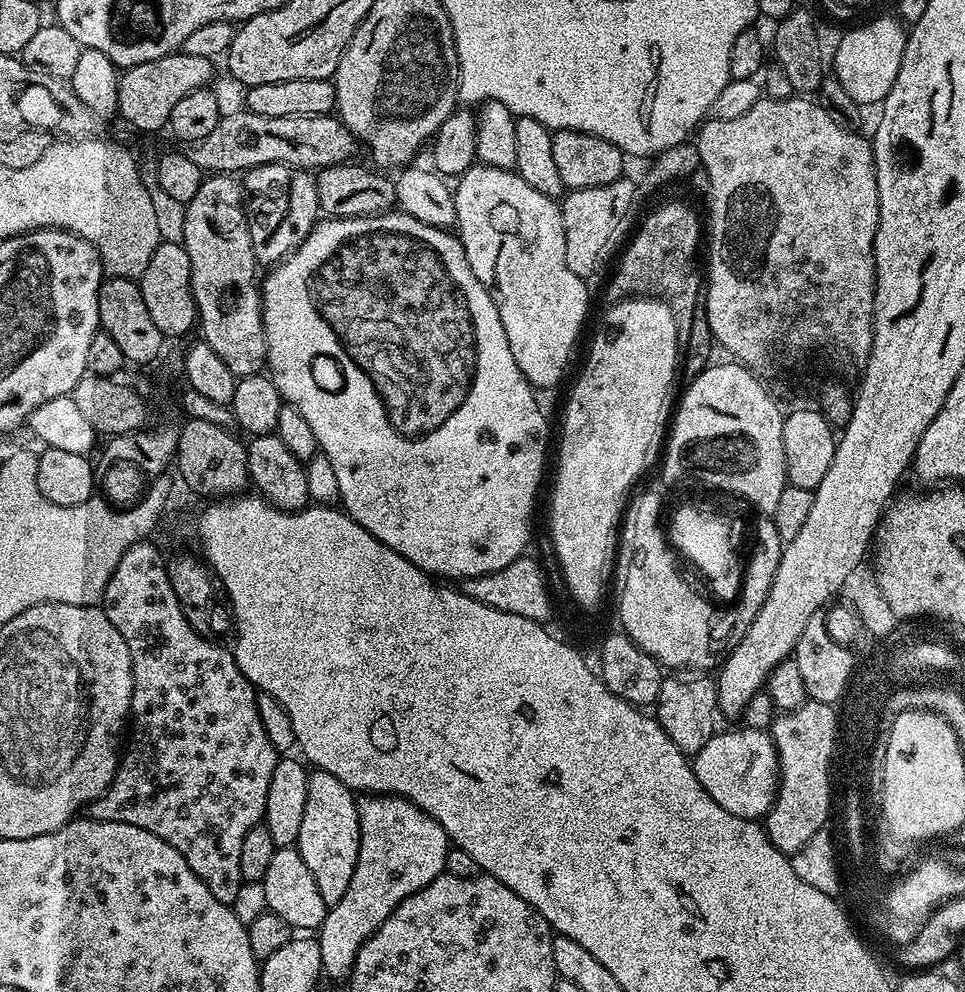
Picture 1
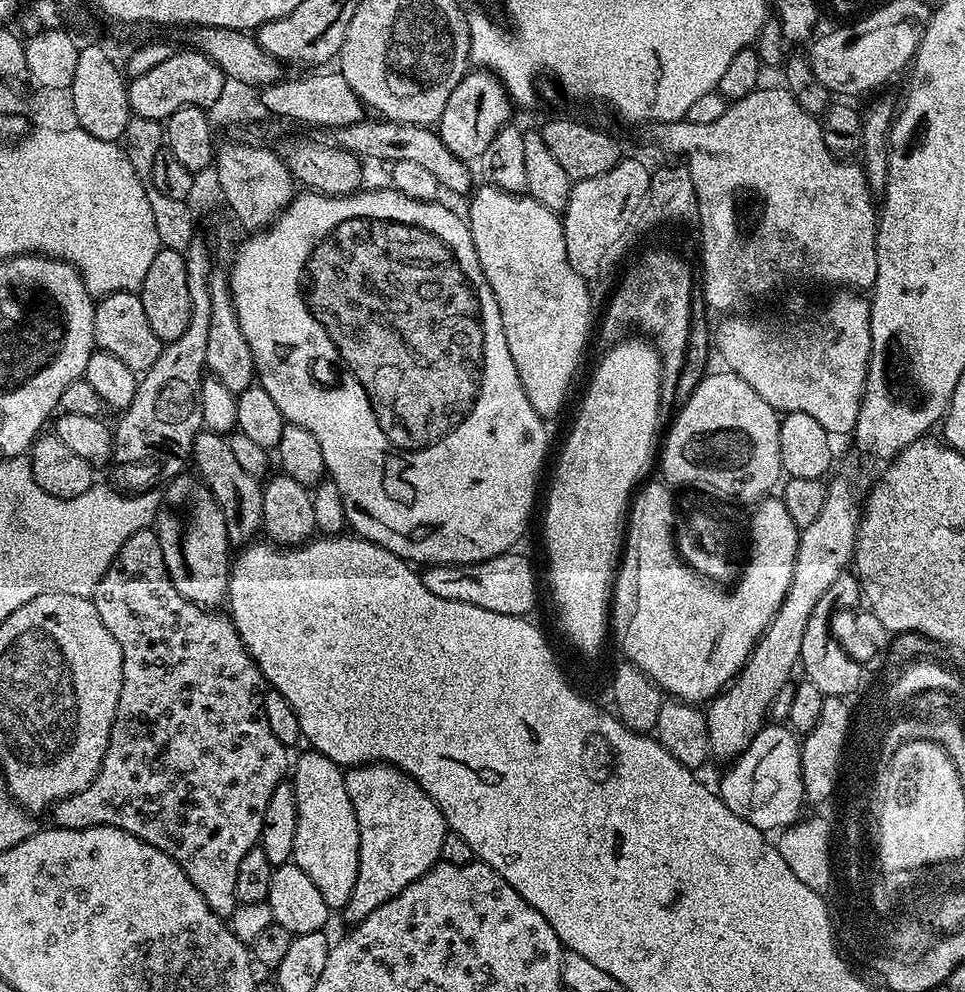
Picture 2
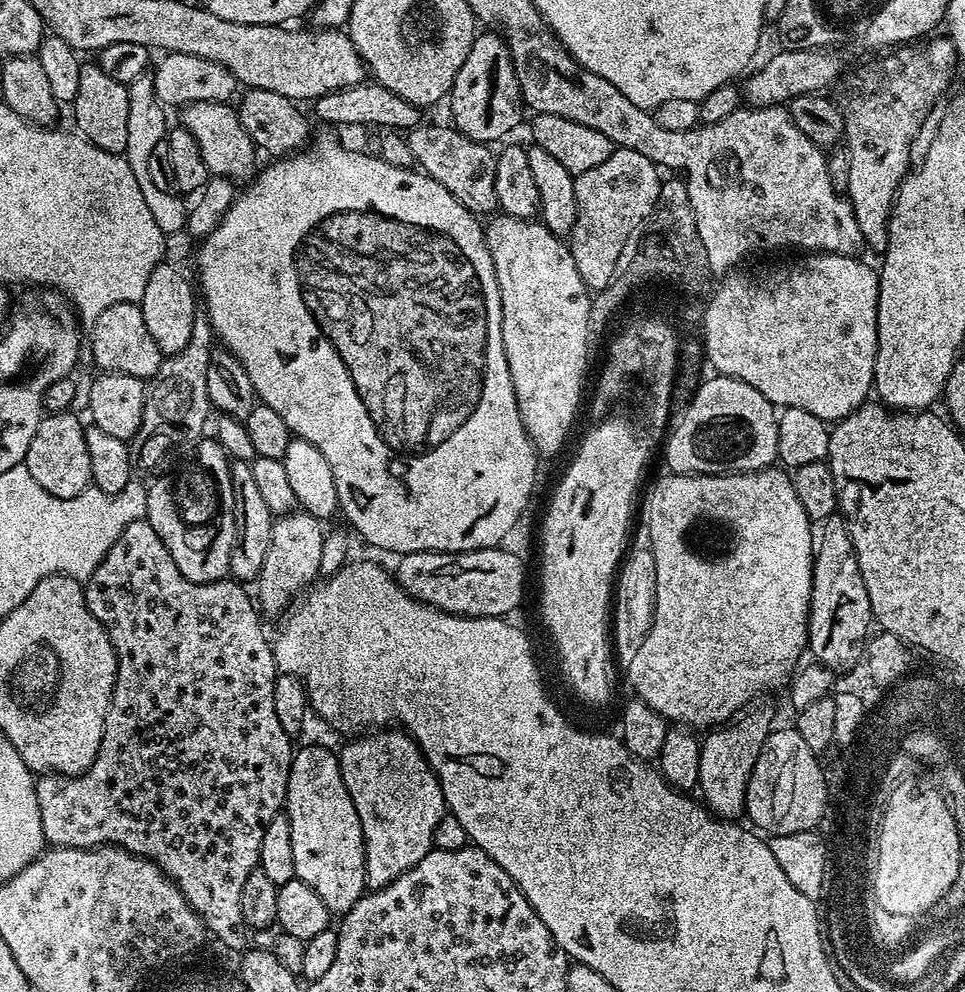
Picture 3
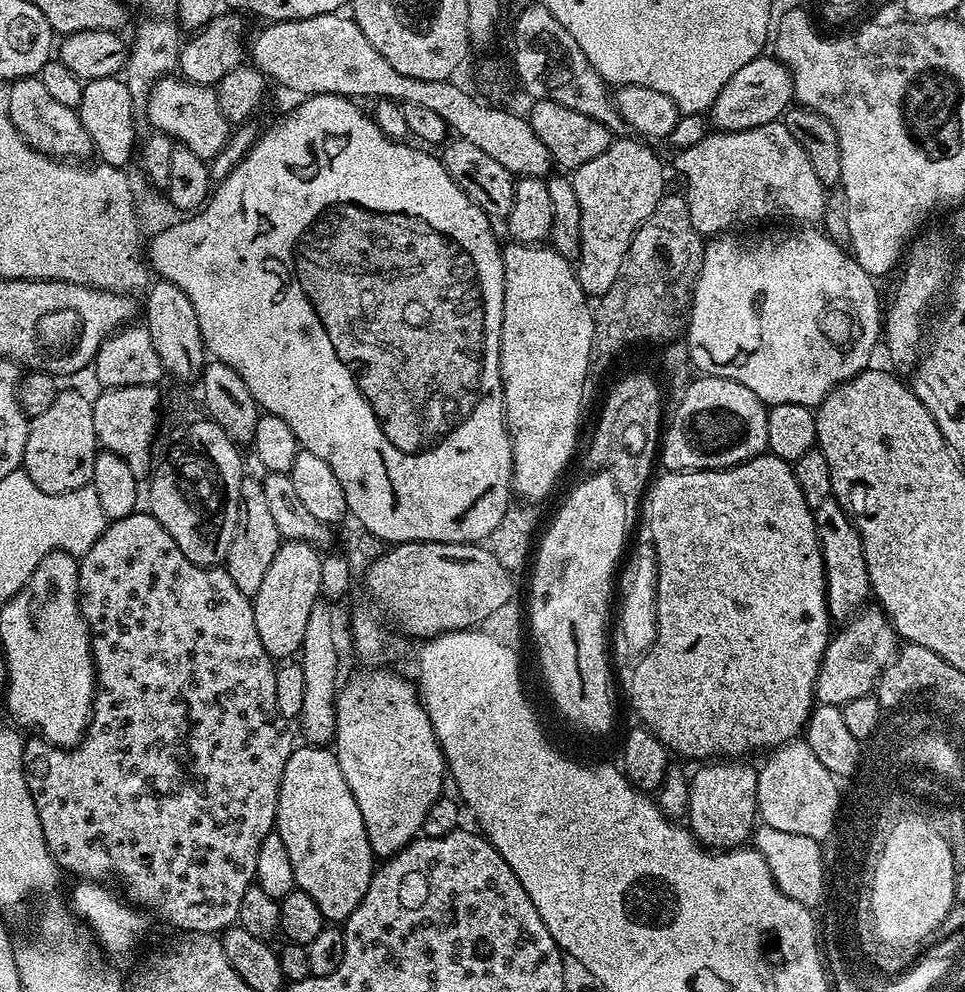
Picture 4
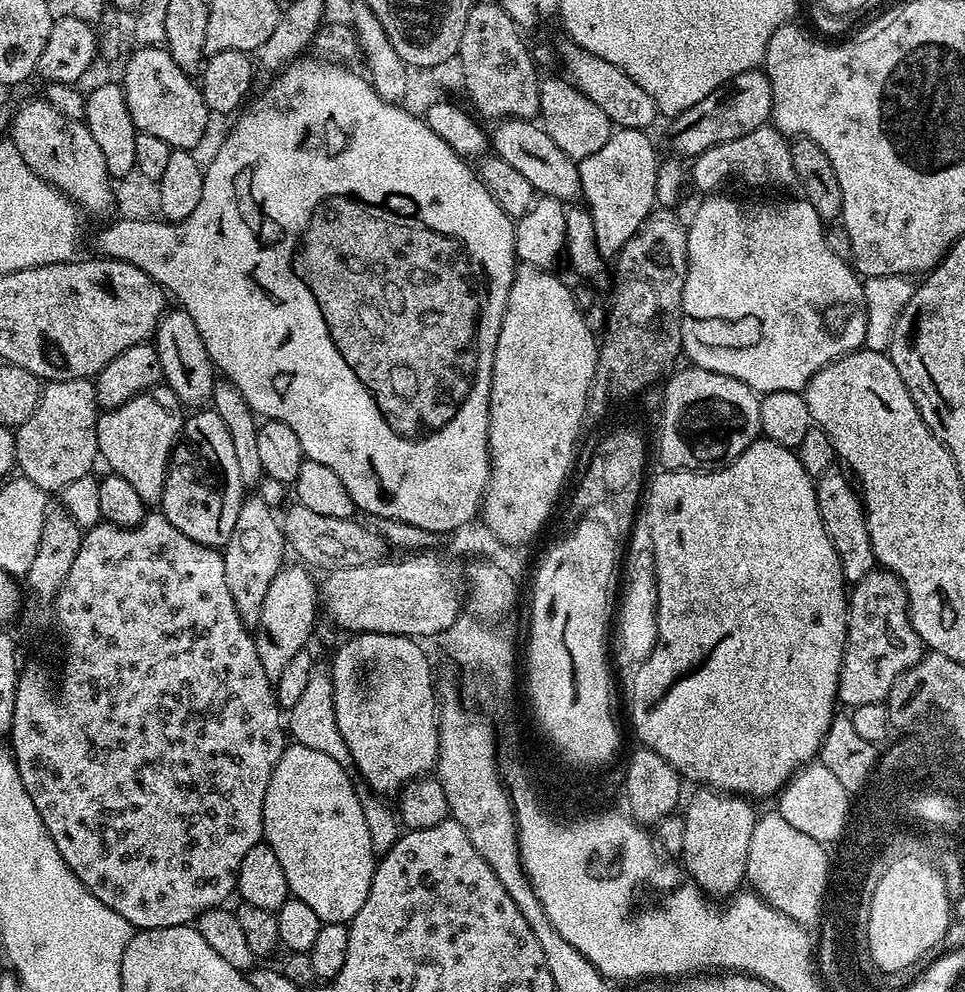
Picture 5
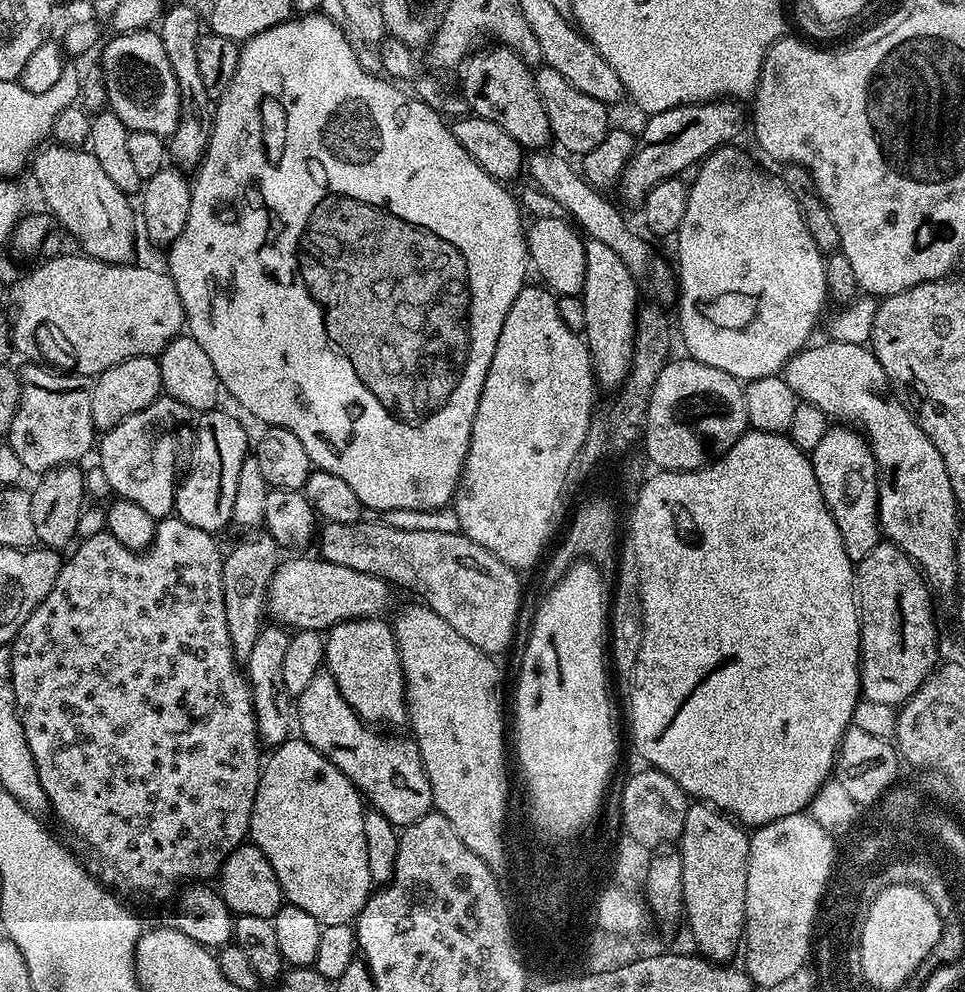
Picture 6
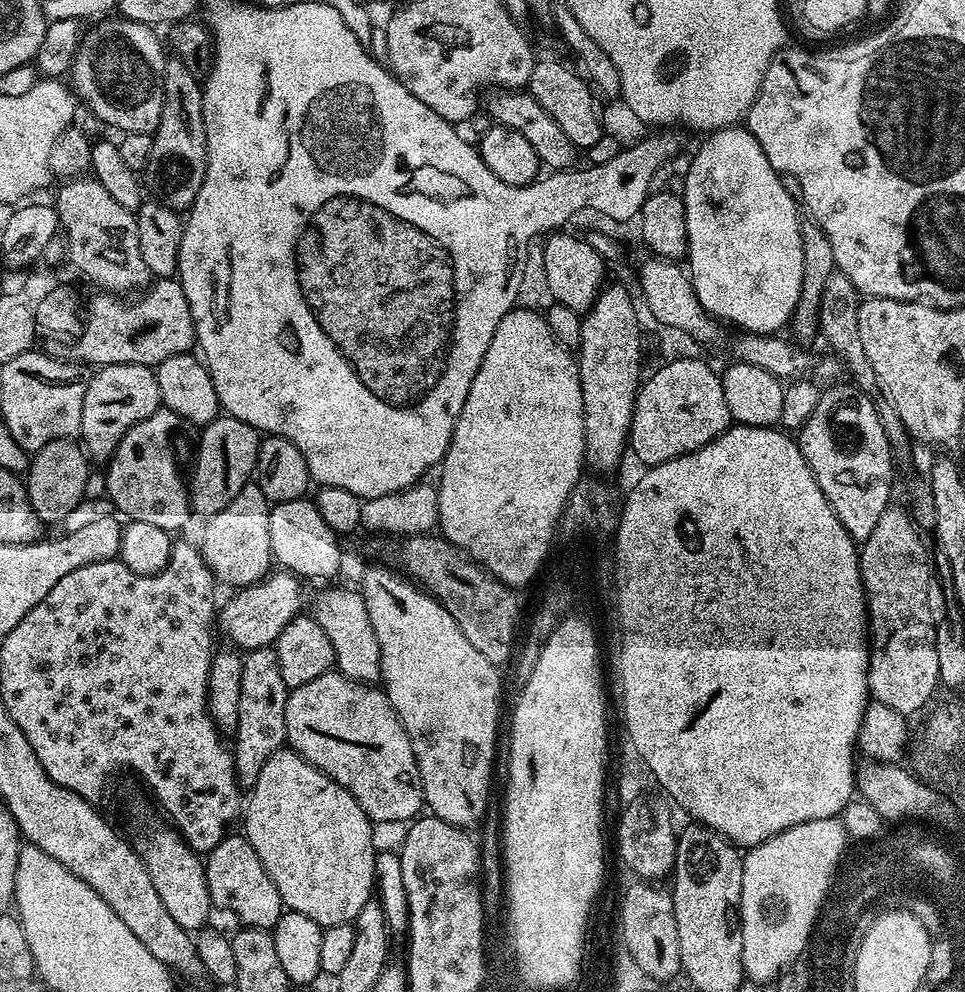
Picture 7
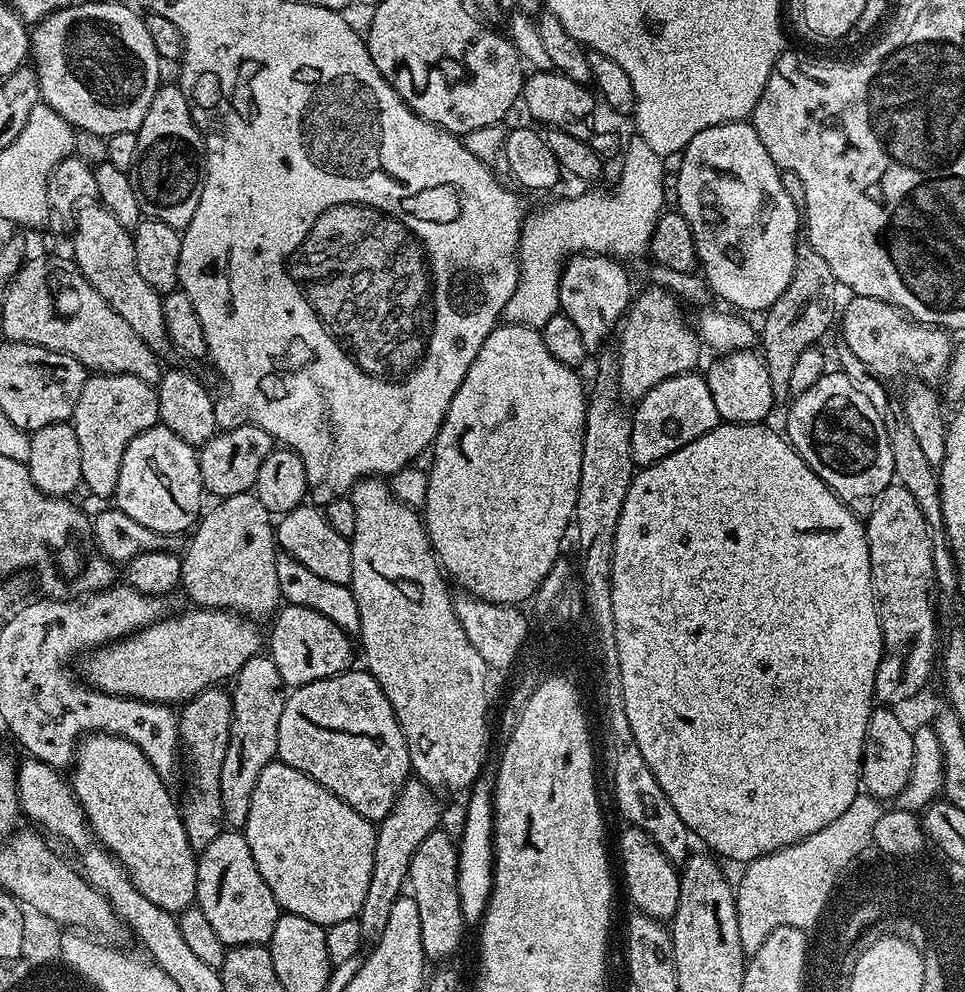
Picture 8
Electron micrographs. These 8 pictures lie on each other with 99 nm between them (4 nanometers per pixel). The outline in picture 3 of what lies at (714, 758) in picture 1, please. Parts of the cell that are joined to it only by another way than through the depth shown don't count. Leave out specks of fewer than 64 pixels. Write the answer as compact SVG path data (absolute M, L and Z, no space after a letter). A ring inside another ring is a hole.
M794 726L773 729L747 784L745 815L755 829L773 837L807 832L819 825L830 790L818 760L817 753L810 750Z

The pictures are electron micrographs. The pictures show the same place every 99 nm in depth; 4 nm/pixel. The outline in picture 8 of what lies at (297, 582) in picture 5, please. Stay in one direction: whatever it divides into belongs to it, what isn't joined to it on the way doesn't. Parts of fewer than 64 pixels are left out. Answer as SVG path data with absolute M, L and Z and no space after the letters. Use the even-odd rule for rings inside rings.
M271 655L251 656L234 677L236 685L230 688L232 697L232 721L230 742L226 746L226 758L222 762L220 793L222 810L227 827L242 830L250 814L250 798L254 786L258 786L258 774L277 759L278 718L282 718L282 706L286 699L286 685L274 666Z

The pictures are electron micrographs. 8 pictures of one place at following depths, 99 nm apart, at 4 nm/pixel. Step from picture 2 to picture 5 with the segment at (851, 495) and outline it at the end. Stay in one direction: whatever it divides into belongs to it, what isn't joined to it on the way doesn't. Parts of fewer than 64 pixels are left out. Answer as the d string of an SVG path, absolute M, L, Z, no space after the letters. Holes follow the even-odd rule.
M707 786L696 790L689 798L688 805L686 804L687 800L683 805L685 808L682 808L686 822L683 867L693 882L704 891L705 896L727 898L745 883L750 854L750 834L754 834L758 812L752 809L751 799L731 792L713 790Z

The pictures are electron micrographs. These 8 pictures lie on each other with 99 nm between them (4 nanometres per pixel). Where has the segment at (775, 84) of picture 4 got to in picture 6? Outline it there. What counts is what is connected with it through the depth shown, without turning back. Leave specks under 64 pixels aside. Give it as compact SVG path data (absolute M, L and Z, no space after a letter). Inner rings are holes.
M732 98L710 100L706 104L683 104L665 112L653 112L647 117L648 125L638 132L638 147L633 152L630 162L624 167L618 181L620 196L628 204L639 205L652 187L664 179L679 177L682 172L695 169L700 161L707 158L716 148L722 148L733 143L732 140L743 128L746 128L746 112L739 108Z

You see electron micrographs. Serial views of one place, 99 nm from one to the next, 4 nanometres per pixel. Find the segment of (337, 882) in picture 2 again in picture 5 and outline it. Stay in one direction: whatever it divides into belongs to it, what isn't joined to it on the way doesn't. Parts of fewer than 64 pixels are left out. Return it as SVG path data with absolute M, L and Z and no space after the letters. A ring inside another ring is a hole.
M295 742L289 743L285 747L282 758L278 758L278 762L270 774L270 782L266 786L266 798L262 806L262 826L264 827L263 843L268 844L270 850L274 850L274 858L278 858L278 866L282 866L282 874L286 874L289 893L295 899L306 902L306 906L310 906L310 910L314 910L314 914L318 914L321 924L348 924L351 922L354 914L358 914L358 910L362 910L362 902L366 902L366 894L370 894L370 882L374 878L378 863L377 853L373 851L371 844L370 830L366 826L362 803L358 800L358 794L355 793L353 777L342 770L329 755L322 754L319 750L312 750L309 746Z

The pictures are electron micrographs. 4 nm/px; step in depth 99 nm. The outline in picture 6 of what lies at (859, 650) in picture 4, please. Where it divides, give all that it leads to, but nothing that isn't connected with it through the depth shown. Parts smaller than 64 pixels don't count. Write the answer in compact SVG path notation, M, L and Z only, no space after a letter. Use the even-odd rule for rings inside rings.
M882 542L854 568L856 606L860 610L860 690L863 699L900 706L911 698L937 667L936 620L932 617L934 593L920 567L898 546Z

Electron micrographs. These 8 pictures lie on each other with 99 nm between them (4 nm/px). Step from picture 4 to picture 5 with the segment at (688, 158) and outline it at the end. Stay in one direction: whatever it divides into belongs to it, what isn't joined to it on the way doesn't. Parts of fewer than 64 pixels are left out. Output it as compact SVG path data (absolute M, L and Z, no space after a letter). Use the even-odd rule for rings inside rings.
M765 126L758 130L750 130L750 134L742 134L742 138L734 138L734 142L722 142L718 146L710 146L700 156L691 161L690 184L700 194L716 194L727 180L737 180L740 184L749 184L752 188L784 188L796 184L794 162L790 162L789 141L775 127Z

